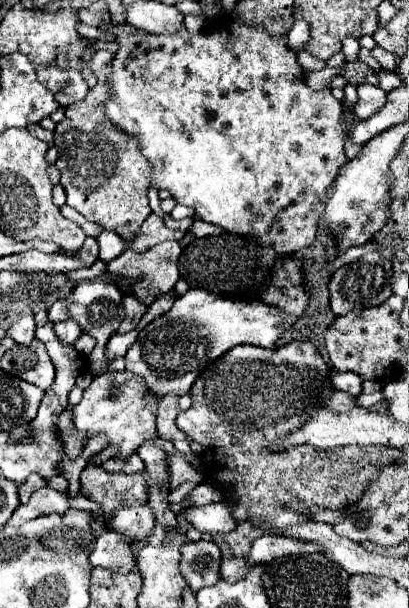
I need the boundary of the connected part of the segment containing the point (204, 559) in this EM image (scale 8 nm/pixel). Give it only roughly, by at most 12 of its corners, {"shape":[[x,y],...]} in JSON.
{"shape":[[181,546],[181,574],[193,592],[221,580],[221,550]]}

